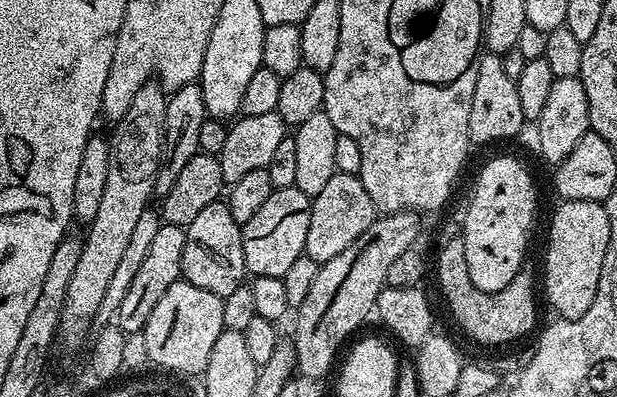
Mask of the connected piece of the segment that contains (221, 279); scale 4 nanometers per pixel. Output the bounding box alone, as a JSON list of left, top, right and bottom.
[182,201,247,299]

